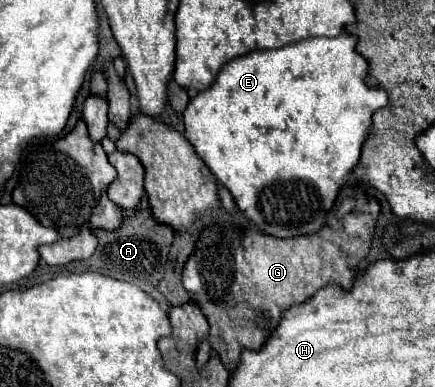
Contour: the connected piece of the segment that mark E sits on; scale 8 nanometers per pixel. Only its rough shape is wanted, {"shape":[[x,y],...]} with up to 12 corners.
{"shape":[[348,32],[230,60],[184,136],[264,234],[318,232],[372,114]]}

